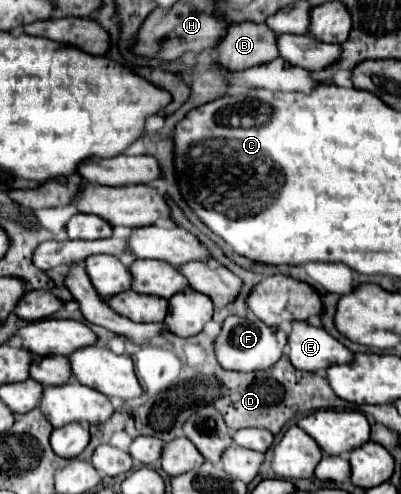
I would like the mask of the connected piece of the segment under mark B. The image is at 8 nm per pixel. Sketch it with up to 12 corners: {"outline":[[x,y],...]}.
{"outline":[[264,23],[228,25],[216,61],[240,71],[278,57]]}

